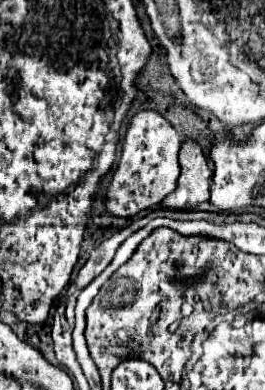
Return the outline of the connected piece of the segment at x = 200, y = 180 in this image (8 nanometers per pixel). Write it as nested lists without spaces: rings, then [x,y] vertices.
[[[185,141],[181,145],[179,165],[181,175],[177,181],[177,189],[163,199],[161,207],[193,209],[209,199],[211,167],[207,163],[207,157],[203,155],[203,149],[193,141]]]

